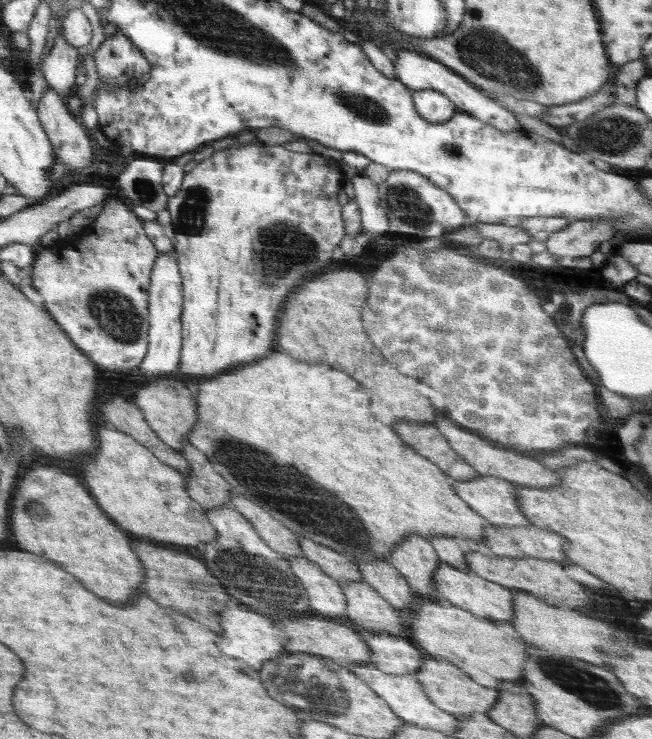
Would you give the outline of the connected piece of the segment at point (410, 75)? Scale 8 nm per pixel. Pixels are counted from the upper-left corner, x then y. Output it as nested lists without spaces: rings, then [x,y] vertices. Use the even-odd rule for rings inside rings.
[[[417,49],[399,50],[397,58],[394,60],[394,71],[396,71],[396,78],[412,91],[436,90],[441,92],[450,99],[450,102],[455,104],[459,112],[470,114],[474,118],[480,118],[482,122],[488,122],[496,130],[516,132],[521,128],[521,124],[514,113],[504,108],[493,95],[482,94],[484,92],[482,89],[472,86],[472,83],[469,83],[459,74],[450,70],[441,62],[417,51]]]

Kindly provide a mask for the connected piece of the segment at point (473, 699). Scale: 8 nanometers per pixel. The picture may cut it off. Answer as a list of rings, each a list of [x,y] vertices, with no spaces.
[[[427,654],[423,656],[422,666],[414,674],[414,678],[424,687],[424,693],[432,703],[456,717],[470,716],[474,713],[486,715],[492,704],[496,704],[498,700],[498,689],[482,686],[450,661]]]

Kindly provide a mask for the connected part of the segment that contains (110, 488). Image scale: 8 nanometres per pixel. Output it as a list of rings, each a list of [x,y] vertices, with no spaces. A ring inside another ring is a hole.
[[[110,423],[100,426],[98,440],[98,452],[82,460],[82,474],[96,502],[118,526],[140,538],[184,551],[216,540],[217,532],[206,518],[206,509],[188,496],[180,471],[160,462],[144,445]]]

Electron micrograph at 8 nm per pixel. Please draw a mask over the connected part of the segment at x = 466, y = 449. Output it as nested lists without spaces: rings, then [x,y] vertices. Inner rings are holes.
[[[438,418],[434,424],[447,438],[448,444],[454,449],[462,459],[464,459],[472,468],[478,471],[478,474],[502,478],[505,481],[515,483],[519,486],[528,486],[532,488],[552,488],[560,482],[560,475],[552,469],[545,467],[536,458],[532,456],[524,455],[523,453],[512,452],[512,450],[506,450],[504,447],[497,446],[468,430],[464,430],[462,427],[452,424],[449,418]]]

